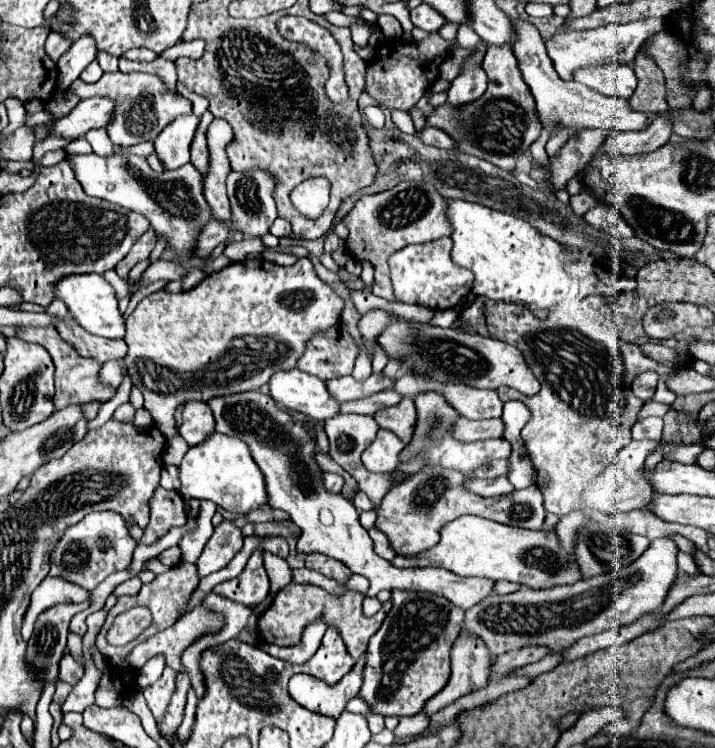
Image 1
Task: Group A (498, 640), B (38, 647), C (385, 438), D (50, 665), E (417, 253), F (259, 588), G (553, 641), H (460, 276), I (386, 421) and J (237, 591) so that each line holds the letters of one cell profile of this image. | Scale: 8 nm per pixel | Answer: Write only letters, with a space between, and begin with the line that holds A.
A G
B D
C
E H
F J
I

